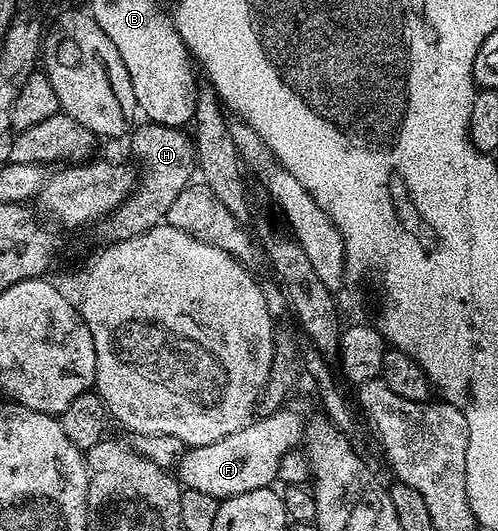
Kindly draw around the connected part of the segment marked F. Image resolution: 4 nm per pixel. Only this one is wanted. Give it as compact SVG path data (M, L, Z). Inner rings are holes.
M283 407L272 415L251 420L240 431L232 431L232 435L224 435L224 439L216 439L216 443L187 448L178 460L176 476L185 488L204 491L204 495L219 499L265 489L275 484L284 455L303 444L307 428L307 422L302 422L296 410Z

